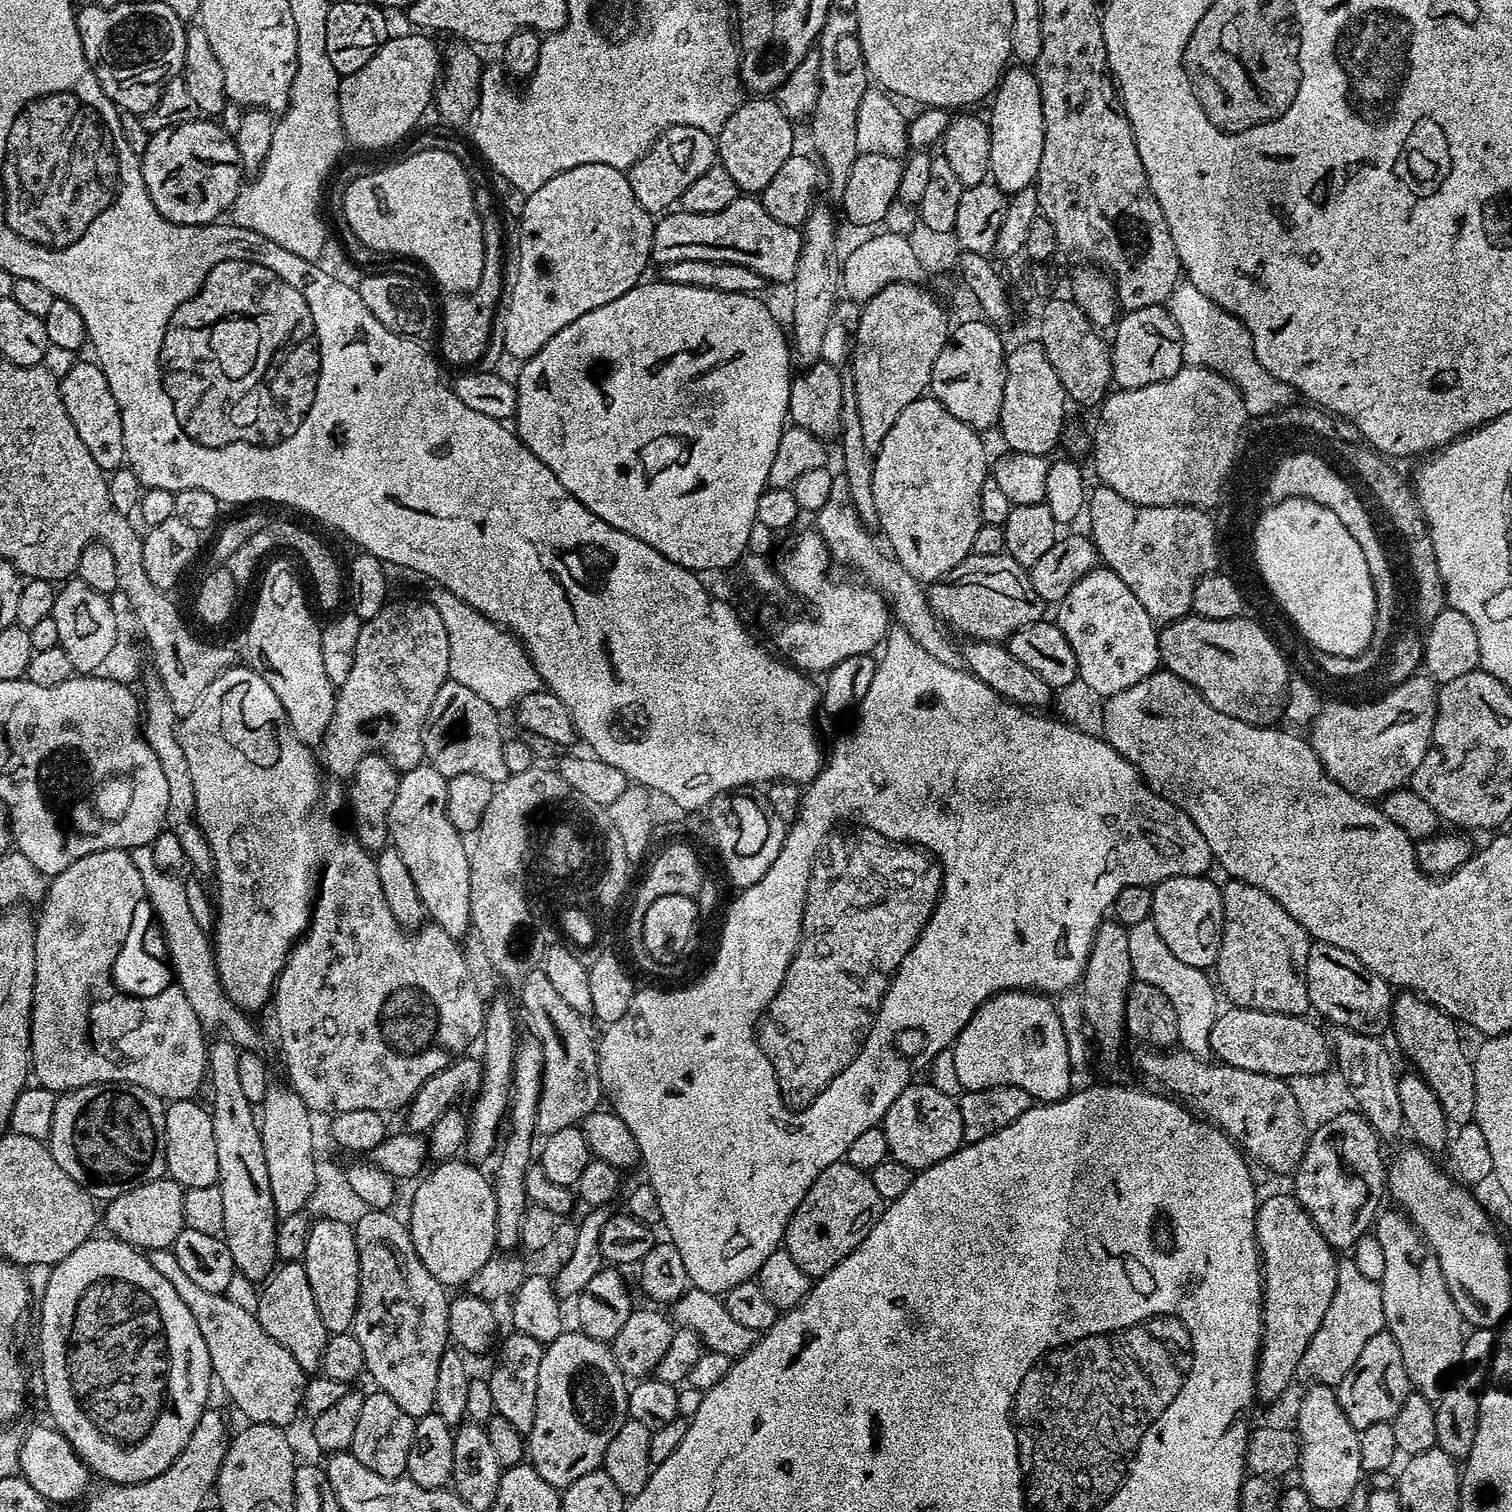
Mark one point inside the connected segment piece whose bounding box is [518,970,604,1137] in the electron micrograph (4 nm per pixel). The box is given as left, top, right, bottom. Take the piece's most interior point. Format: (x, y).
(571, 1090)

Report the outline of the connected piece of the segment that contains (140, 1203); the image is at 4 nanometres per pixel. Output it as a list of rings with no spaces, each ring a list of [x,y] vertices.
[[[170,1178],[151,1180],[118,1198],[107,1201],[102,1212],[102,1224],[115,1239],[130,1244],[137,1250],[153,1252],[159,1248],[171,1249],[178,1234],[186,1227],[182,1214],[184,1189]]]

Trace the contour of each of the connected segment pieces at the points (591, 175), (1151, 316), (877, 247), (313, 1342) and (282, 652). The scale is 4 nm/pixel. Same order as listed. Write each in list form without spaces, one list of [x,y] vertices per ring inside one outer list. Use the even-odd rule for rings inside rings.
[[[598,164],[574,166],[573,169],[550,178],[544,186],[525,195],[524,209],[518,217],[518,224],[520,224],[520,257],[516,260],[516,281],[513,284],[511,281],[510,292],[512,288],[512,297],[509,300],[507,297],[506,307],[502,312],[504,348],[517,362],[526,361],[534,354],[538,354],[542,350],[542,346],[546,346],[546,342],[550,342],[550,338],[554,338],[554,334],[558,334],[558,330],[566,330],[566,326],[570,326],[570,322],[582,318],[582,314],[590,314],[590,310],[598,310],[598,306],[606,306],[606,302],[614,302],[614,298],[622,298],[622,294],[626,294],[645,279],[644,271],[647,270],[648,264],[650,265],[652,260],[652,243],[654,242],[656,220],[653,213],[644,209],[642,202],[638,202],[638,198],[632,189],[631,179],[614,166]]]
[[[1162,304],[1154,306],[1142,306],[1133,312],[1125,311],[1117,319],[1114,325],[1116,337],[1111,337],[1111,361],[1112,381],[1117,389],[1137,388],[1138,386],[1150,386],[1154,382],[1169,380],[1174,374],[1178,374],[1180,368],[1185,367],[1182,354],[1182,333],[1178,331],[1178,322],[1170,318],[1167,307]]]
[[[882,232],[866,239],[841,263],[841,289],[843,293],[858,302],[865,304],[870,298],[880,293],[886,286],[899,283],[921,283],[926,271],[916,258],[909,237],[898,232]]]
[[[284,1262],[273,1271],[260,1288],[258,1310],[254,1313],[256,1321],[278,1342],[278,1346],[286,1346],[290,1350],[294,1362],[302,1366],[306,1374],[320,1372],[322,1354],[326,1350],[326,1342],[330,1333],[322,1322],[322,1314],[318,1314],[318,1302],[314,1302],[314,1290],[310,1286],[310,1278],[306,1278],[303,1263]]]
[[[275,560],[263,569],[259,581],[260,593],[248,620],[247,663],[259,676],[266,678],[266,686],[278,694],[278,702],[282,702],[282,710],[286,710],[286,718],[292,724],[294,734],[298,734],[303,744],[316,746],[323,741],[330,718],[334,718],[338,688],[330,682],[330,678],[326,678],[320,641],[321,625],[316,624],[308,609],[304,588],[290,561]]]

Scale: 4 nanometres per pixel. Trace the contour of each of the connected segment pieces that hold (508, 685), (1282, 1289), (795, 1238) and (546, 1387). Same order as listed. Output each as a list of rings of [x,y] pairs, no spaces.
[[[439,586],[431,589],[433,592],[426,596],[428,603],[438,610],[438,615],[442,617],[443,624],[446,625],[446,634],[450,638],[450,666],[448,675],[454,682],[462,682],[462,686],[474,690],[474,694],[479,694],[481,698],[486,698],[490,706],[498,710],[515,709],[522,698],[530,694],[541,691],[542,681],[538,670],[532,664],[532,659],[528,657],[528,652],[523,644],[512,635],[506,628],[501,628],[490,618],[486,618],[474,606],[470,606],[458,594],[450,594],[450,590]]]
[[[1292,1194],[1287,1196],[1268,1196],[1259,1201],[1256,1210],[1256,1247],[1260,1250],[1260,1267],[1264,1298],[1260,1309],[1260,1319],[1264,1321],[1260,1331],[1260,1357],[1256,1360],[1256,1394],[1264,1402],[1271,1402],[1291,1389],[1297,1379],[1299,1363],[1314,1334],[1322,1326],[1326,1310],[1330,1307],[1336,1288],[1336,1269],[1338,1256],[1327,1244],[1310,1214]]]
[[[847,1162],[826,1166],[790,1218],[788,1229],[784,1232],[783,1247],[787,1248],[790,1258],[802,1266],[805,1274],[813,1278],[825,1276],[858,1247],[866,1234],[870,1234],[885,1207],[886,1202],[878,1190],[874,1190],[869,1173]]]
[[[565,1330],[544,1349],[542,1367],[538,1370],[538,1398],[534,1426],[526,1433],[526,1456],[533,1468],[557,1490],[569,1488],[582,1474],[597,1471],[604,1463],[610,1438],[622,1430],[629,1420],[626,1378],[612,1357],[611,1347],[605,1341],[590,1338],[579,1330]]]

